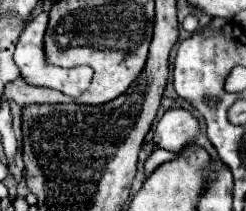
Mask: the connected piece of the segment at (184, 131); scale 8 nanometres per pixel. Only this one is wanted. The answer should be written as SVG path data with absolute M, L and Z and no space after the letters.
M183 108L167 110L155 126L153 142L169 152L179 152L183 146L195 140L199 132L199 122Z

